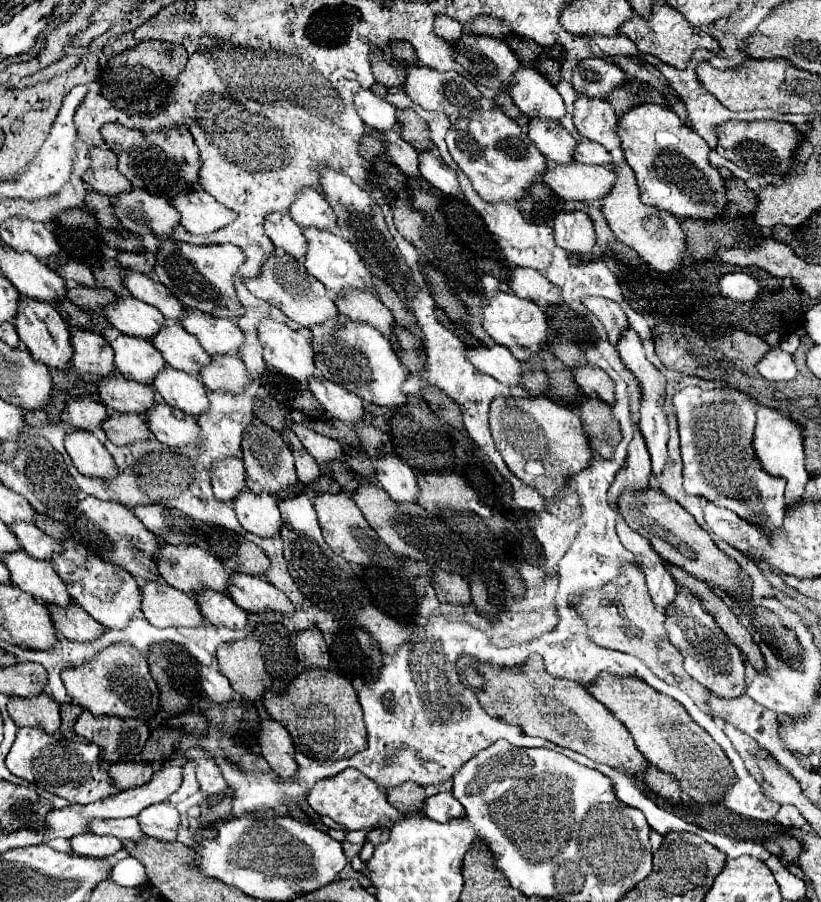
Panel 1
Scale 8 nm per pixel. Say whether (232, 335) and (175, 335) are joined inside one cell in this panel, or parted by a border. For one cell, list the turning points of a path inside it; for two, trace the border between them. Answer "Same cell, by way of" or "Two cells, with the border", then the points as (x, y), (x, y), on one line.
Two cells, with the border (181, 323), (190, 334), (198, 338), (201, 347), (212, 357)

